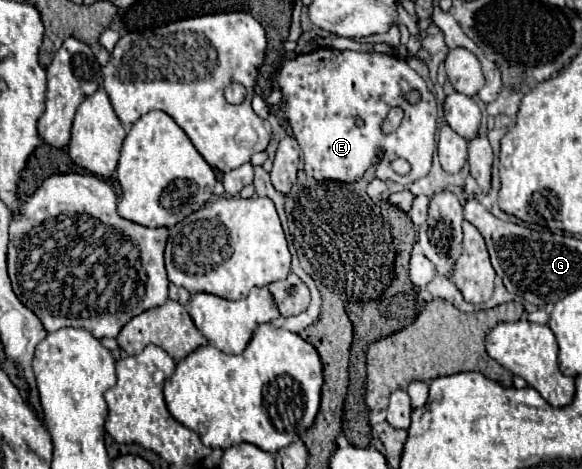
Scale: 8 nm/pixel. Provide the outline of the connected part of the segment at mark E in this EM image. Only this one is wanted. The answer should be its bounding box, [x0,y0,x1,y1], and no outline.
[278,48,436,184]

